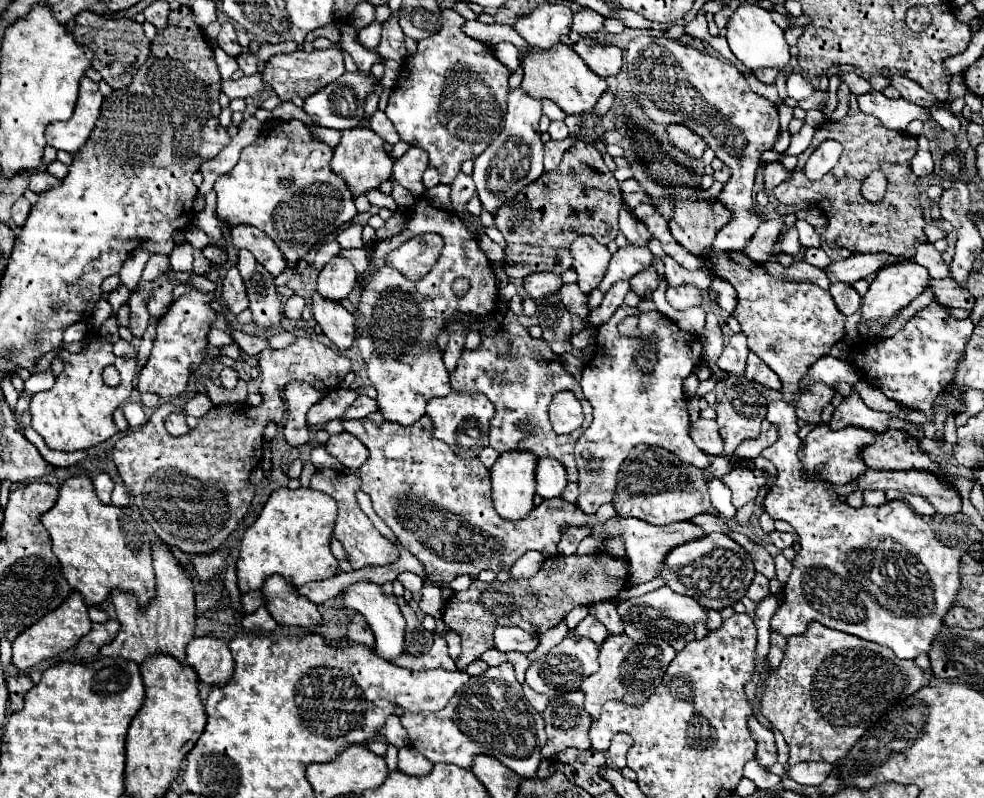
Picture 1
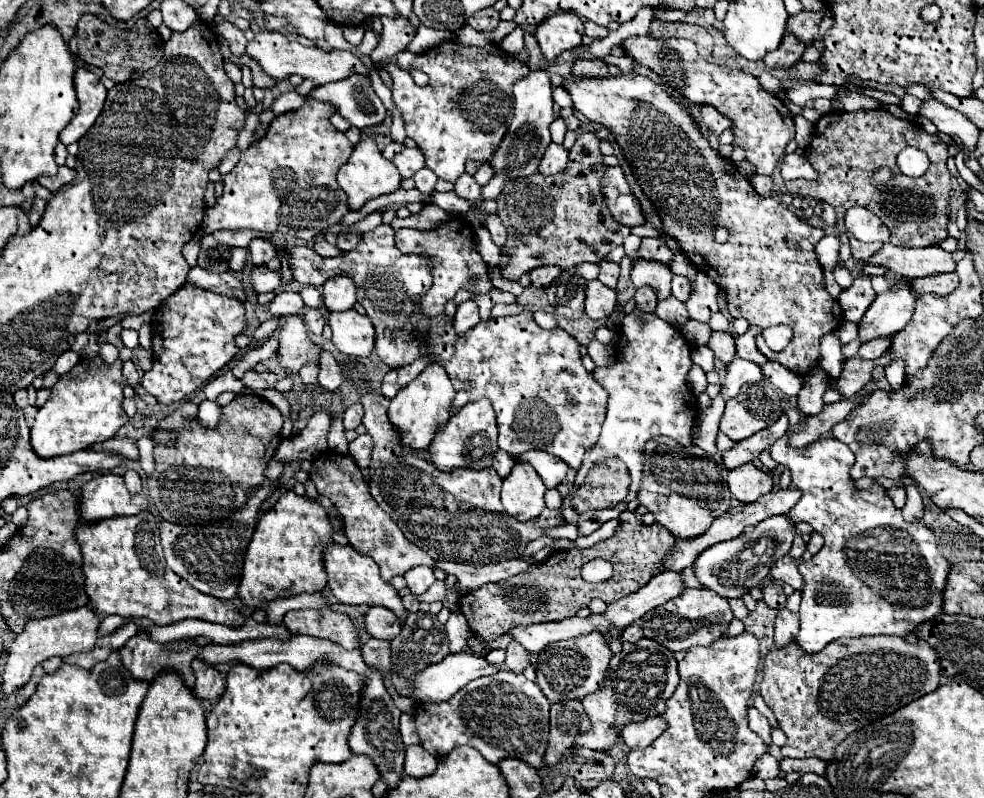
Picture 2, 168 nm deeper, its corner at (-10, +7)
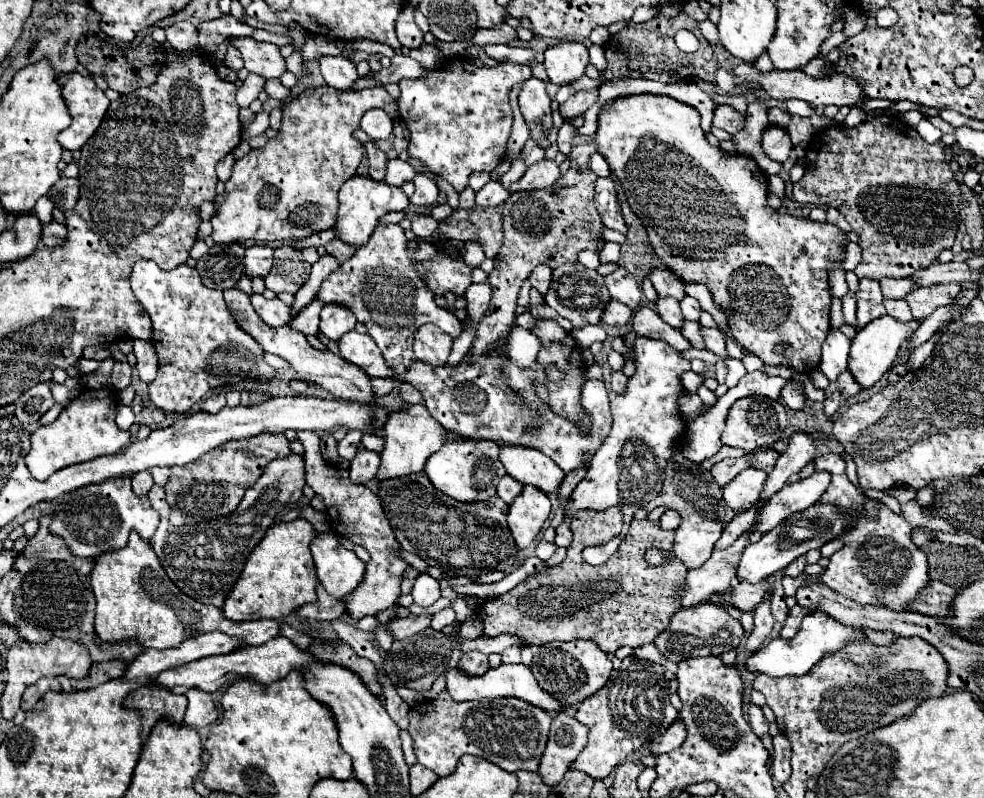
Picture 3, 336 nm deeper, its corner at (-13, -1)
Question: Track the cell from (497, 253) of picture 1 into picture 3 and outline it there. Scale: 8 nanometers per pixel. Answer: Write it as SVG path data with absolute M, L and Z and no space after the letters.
M502 205L474 207L470 211L458 209L440 223L442 239L478 241L486 257L496 257L502 247Z

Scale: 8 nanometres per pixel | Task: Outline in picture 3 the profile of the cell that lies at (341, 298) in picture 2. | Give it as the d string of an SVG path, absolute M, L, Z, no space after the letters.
M332 303L324 305L324 309L320 313L320 331L330 341L340 339L344 333L354 329L354 325L356 325L356 319L350 309L346 309L342 305L332 305Z

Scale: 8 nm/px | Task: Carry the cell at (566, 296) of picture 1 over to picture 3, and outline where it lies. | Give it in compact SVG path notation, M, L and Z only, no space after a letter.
M614 299L606 305L606 311L604 311L604 315L602 315L602 323L608 325L608 327L622 327L622 325L626 325L630 319L632 319L630 307L626 307L624 303L618 303L618 301L614 301Z

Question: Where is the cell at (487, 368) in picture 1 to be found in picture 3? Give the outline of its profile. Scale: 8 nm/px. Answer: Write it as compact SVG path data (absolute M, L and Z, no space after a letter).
M378 225L370 241L322 283L318 299L348 307L354 317L366 325L368 335L380 347L388 367L394 369L396 379L414 385L422 393L428 413L442 427L448 427L464 437L492 439L496 443L510 441L514 445L538 449L564 473L582 467L582 463L598 451L612 427L604 381L590 379L582 389L582 407L590 413L594 425L590 435L582 435L576 425L554 415L550 407L536 397L534 383L544 381L544 371L538 363L534 369L520 369L508 359L508 355L500 355L495 349L479 357L478 363L460 363L458 367L448 369L418 361L412 351L412 339L420 325L434 323L454 339L458 339L460 327L454 313L440 309L434 303L432 291L414 271L410 255L406 255L406 243L408 239L400 225Z

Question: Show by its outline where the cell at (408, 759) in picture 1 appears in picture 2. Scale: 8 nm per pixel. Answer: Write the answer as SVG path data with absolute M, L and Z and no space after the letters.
M411 745L405 751L405 775L427 777L437 769L437 759L421 745Z

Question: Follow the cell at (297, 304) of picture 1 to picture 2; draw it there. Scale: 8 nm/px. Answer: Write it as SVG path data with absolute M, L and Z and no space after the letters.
M279 293L271 303L269 303L269 311L277 317L287 317L287 315L299 315L303 311L305 303L301 299L299 293Z

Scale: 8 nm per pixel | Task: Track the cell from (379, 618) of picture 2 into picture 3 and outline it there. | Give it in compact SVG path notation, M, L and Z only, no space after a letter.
M408 615L404 619L394 619L390 621L390 629L392 629L392 635L394 639L406 639L414 633L420 633L424 631L426 627L430 627L430 621L432 621L432 615Z

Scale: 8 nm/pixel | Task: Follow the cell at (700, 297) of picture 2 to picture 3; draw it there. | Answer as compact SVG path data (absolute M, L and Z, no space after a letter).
M702 329L702 337L706 341L706 349L716 353L718 357L728 357L728 351L726 351L726 339L722 335L722 331L718 329Z

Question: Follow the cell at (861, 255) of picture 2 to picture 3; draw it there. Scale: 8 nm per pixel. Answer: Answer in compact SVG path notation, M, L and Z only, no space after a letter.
M876 115L872 121L866 121L866 123L860 123L858 127L844 127L844 125L834 125L834 127L826 127L826 129L820 129L812 135L810 139L810 145L806 147L806 171L804 171L804 177L794 183L794 189L792 189L792 195L796 201L800 203L812 203L816 207L834 207L838 209L846 221L852 225L852 231L858 233L860 237L860 249L862 249L862 261L860 265L856 267L856 275L858 279L884 279L884 277L910 277L914 275L914 271L920 271L922 267L928 267L930 263L936 261L936 257L940 255L940 251L944 249L952 249L952 243L954 243L954 237L956 237L956 231L958 231L958 225L960 225L960 185L958 181L954 179L954 171L950 169L948 161L946 161L946 155L944 155L944 143L938 141L934 145L926 143L918 131L914 127L910 127L908 123L904 123L900 117L894 117L894 115Z

